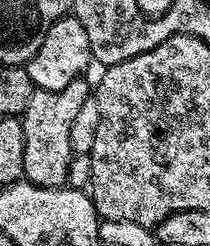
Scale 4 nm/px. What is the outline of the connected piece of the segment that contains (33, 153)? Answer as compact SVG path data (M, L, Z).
M77 77L63 87L61 91L46 91L43 89L33 90L30 97L30 105L26 105L22 122L24 125L24 174L27 182L39 187L63 187L68 180L68 162L74 158L71 147L71 126L83 103L90 97L90 83L88 87L87 78Z

